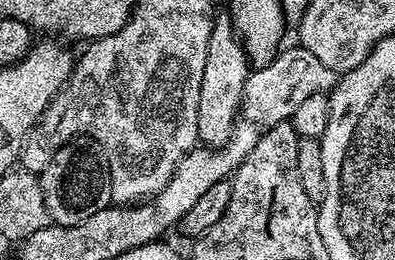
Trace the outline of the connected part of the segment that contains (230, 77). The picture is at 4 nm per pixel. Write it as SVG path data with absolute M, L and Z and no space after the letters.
M219 17L208 40L208 60L204 60L204 84L200 84L199 143L207 147L220 147L226 143L238 114L245 80L251 71L252 67L234 29L234 23L229 17Z

